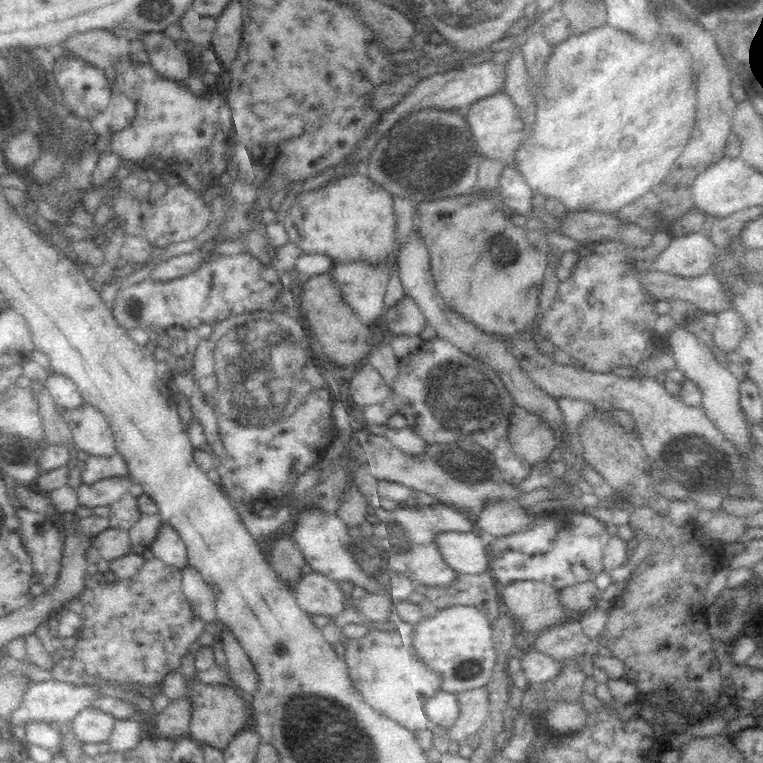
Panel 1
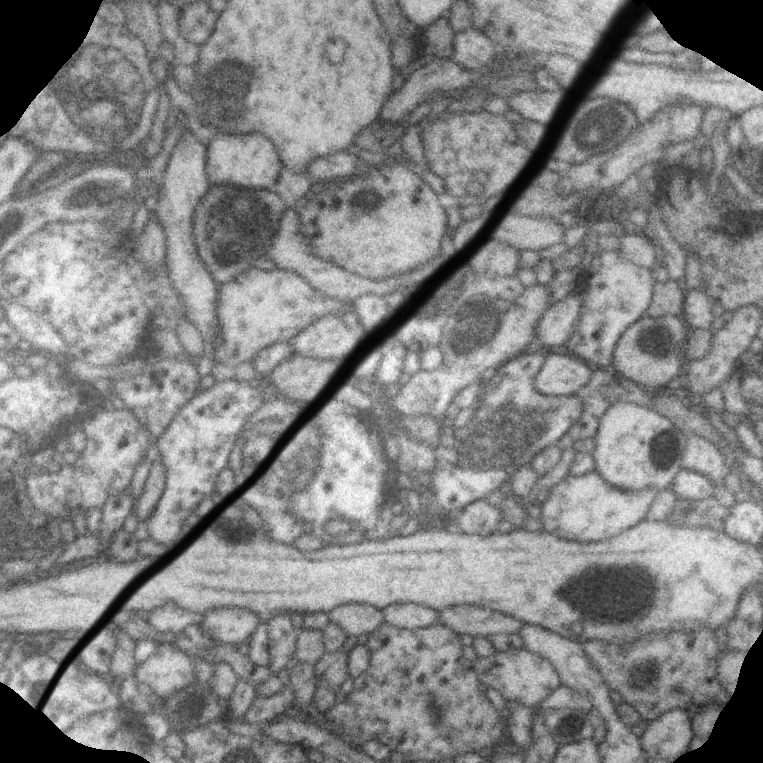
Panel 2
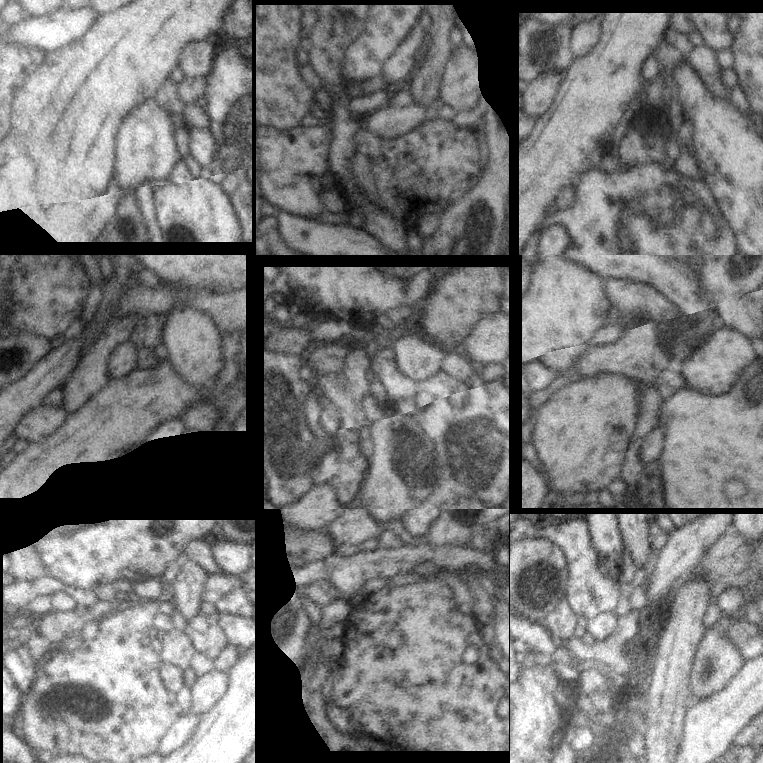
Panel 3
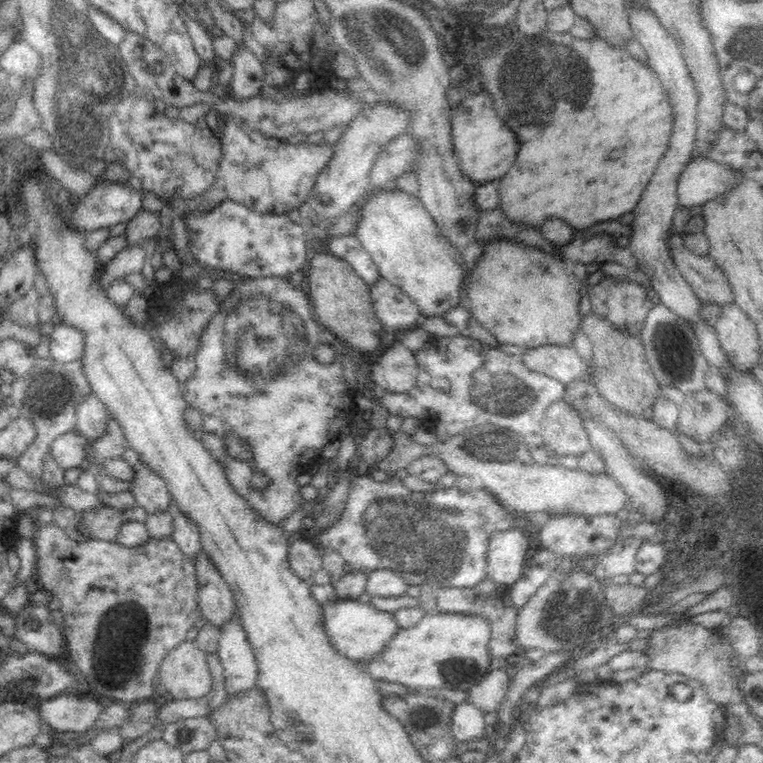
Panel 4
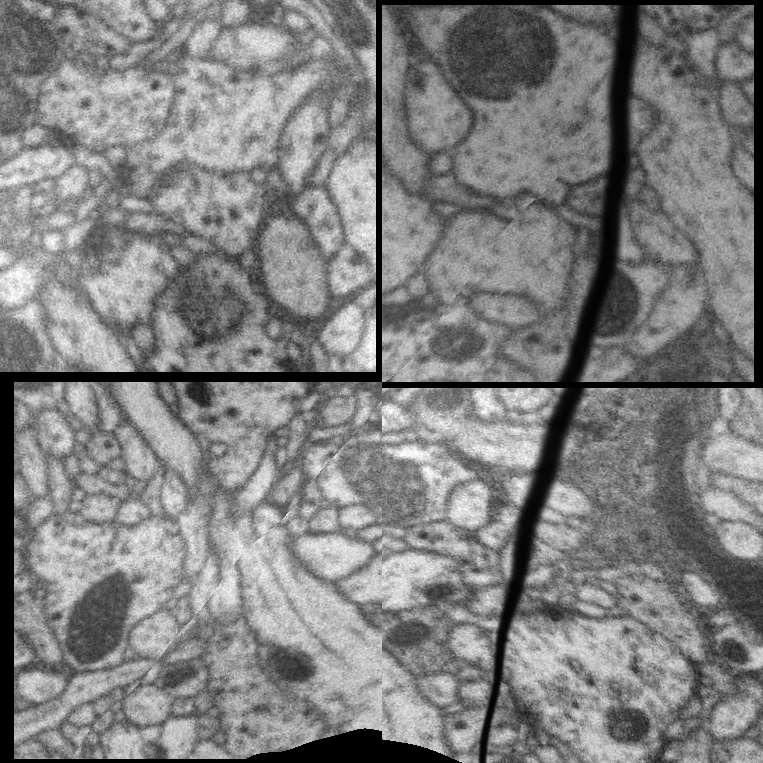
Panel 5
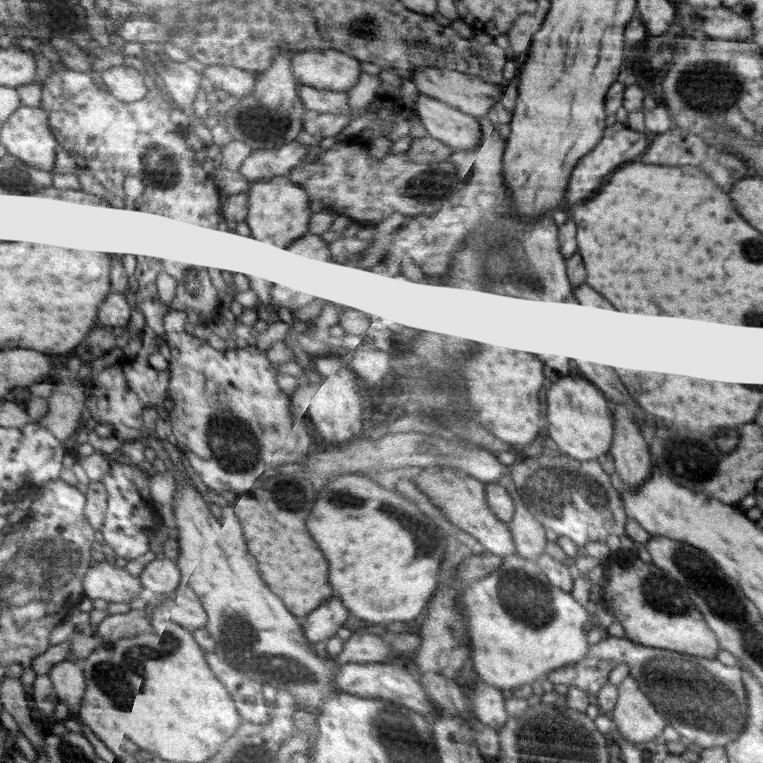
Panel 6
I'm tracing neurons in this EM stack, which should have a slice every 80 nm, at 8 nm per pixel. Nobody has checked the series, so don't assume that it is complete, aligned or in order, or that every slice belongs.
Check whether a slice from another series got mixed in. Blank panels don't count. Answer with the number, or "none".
6

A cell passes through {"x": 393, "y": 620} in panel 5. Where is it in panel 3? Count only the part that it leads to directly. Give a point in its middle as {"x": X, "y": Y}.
{"x": 128, "y": 230}

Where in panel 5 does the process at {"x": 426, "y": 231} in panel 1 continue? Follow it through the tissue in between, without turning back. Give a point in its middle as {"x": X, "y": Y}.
{"x": 508, "y": 246}

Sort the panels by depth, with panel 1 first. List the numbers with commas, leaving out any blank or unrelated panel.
1, 2, 3, 4, 5

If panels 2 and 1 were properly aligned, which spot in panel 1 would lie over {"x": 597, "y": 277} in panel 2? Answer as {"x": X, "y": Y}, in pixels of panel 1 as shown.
{"x": 573, "y": 533}

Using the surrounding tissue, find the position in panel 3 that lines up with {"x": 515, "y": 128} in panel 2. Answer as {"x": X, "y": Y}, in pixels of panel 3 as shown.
{"x": 41, "y": 346}

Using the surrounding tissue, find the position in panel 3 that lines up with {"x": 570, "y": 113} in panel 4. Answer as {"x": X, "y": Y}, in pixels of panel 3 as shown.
{"x": 758, "y": 424}

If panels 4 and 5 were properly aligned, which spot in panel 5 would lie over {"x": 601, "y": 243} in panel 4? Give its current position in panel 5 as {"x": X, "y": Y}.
{"x": 596, "y": 197}

